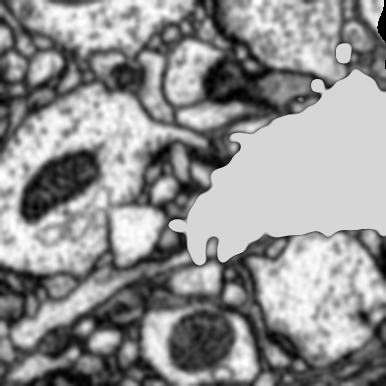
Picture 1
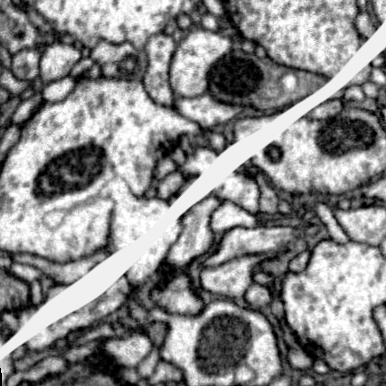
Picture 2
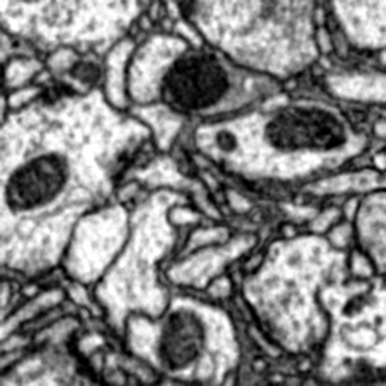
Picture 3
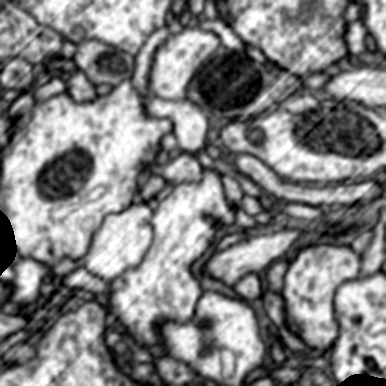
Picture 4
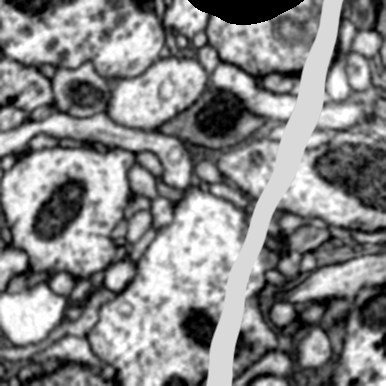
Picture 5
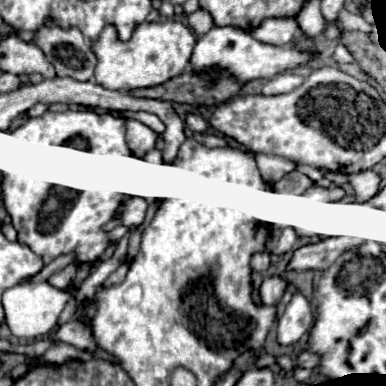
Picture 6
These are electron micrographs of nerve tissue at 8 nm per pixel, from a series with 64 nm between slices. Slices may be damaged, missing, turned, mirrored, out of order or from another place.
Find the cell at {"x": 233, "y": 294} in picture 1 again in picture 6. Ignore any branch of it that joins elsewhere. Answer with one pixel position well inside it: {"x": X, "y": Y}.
{"x": 273, "y": 290}

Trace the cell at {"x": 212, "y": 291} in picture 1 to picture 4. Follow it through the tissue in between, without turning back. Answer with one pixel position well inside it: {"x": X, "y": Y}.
{"x": 253, "y": 255}

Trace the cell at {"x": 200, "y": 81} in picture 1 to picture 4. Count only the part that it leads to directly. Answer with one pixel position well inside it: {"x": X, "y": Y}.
{"x": 175, "y": 62}

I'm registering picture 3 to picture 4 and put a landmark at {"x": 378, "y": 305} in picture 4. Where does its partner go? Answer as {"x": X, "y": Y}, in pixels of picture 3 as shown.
{"x": 355, "y": 301}

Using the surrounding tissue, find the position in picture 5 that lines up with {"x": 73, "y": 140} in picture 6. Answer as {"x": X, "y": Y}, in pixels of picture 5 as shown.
{"x": 70, "y": 180}

